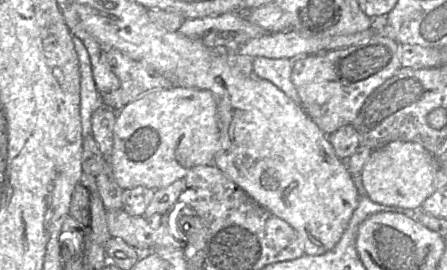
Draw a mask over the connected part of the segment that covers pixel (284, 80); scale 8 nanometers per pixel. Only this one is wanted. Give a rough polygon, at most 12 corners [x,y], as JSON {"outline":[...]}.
{"outline":[[254,57],[253,75],[300,105],[292,83],[294,59]]}

